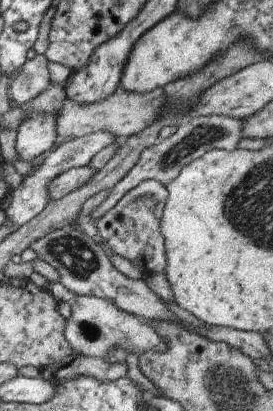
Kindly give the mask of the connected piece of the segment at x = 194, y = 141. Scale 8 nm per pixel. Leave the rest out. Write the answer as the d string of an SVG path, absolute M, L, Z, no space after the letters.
M196 116L195 118L180 123L176 133L166 139L160 139L154 146L142 151L139 161L134 167L115 185L107 200L98 208L97 212L89 216L101 217L110 210L130 189L138 186L142 181L155 180L166 186L179 175L179 172L192 161L199 159L209 150L224 149L234 150L239 140L245 138L242 135L242 119L227 116Z

